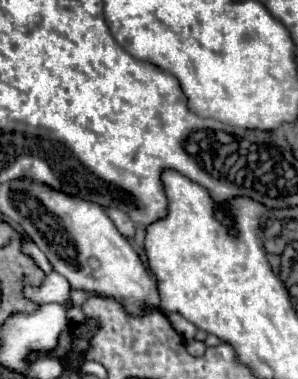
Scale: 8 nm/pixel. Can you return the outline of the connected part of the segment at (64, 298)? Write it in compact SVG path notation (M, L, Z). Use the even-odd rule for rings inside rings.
M50 272L50 274L46 274L46 278L42 280L40 286L24 284L22 292L24 292L24 298L28 298L36 304L56 302L56 304L62 304L64 308L68 308L68 304L70 304L70 286L66 282L68 280L64 280L64 276L60 276L56 272Z

